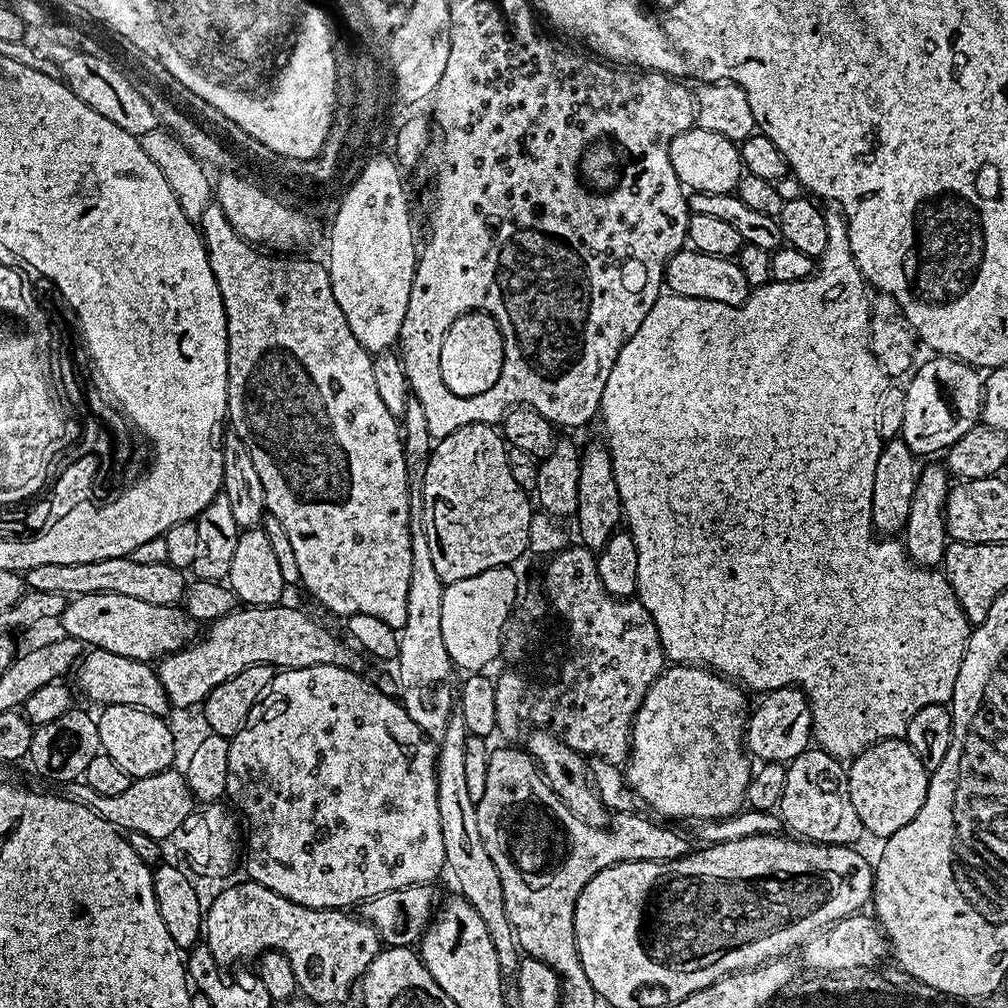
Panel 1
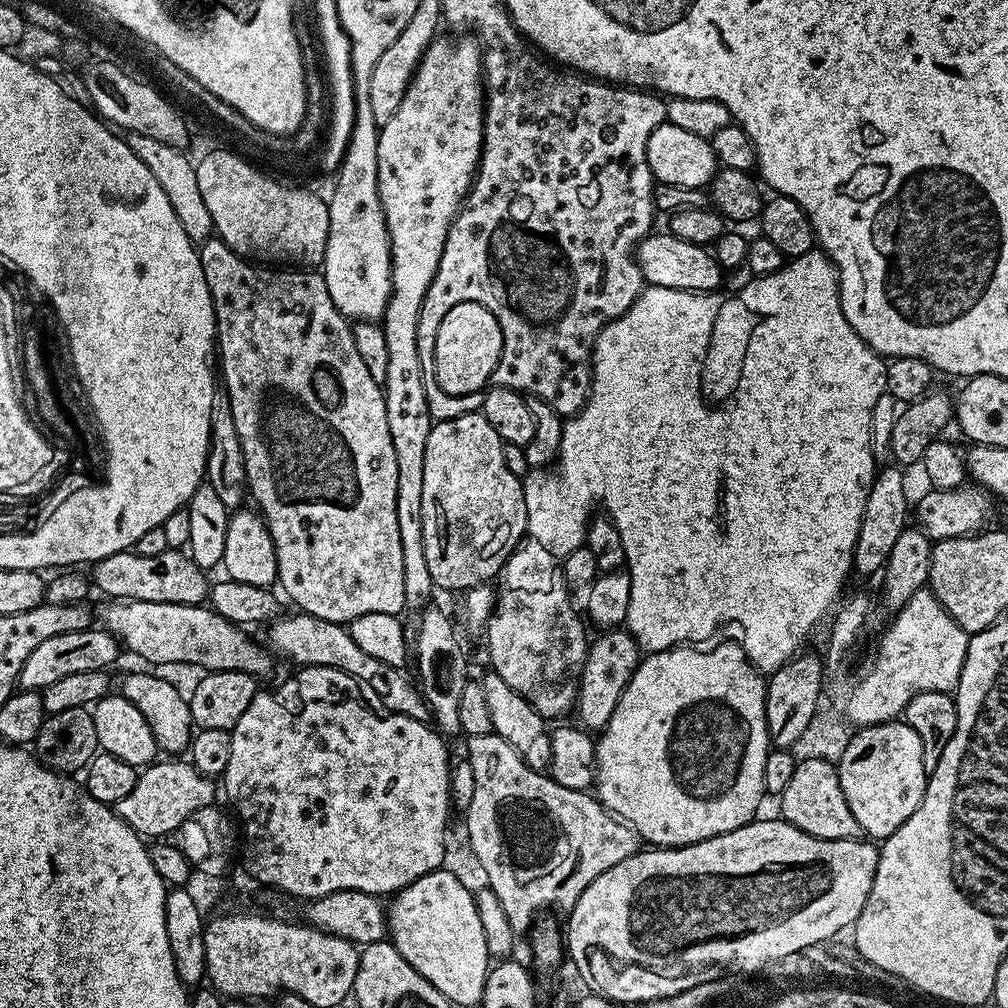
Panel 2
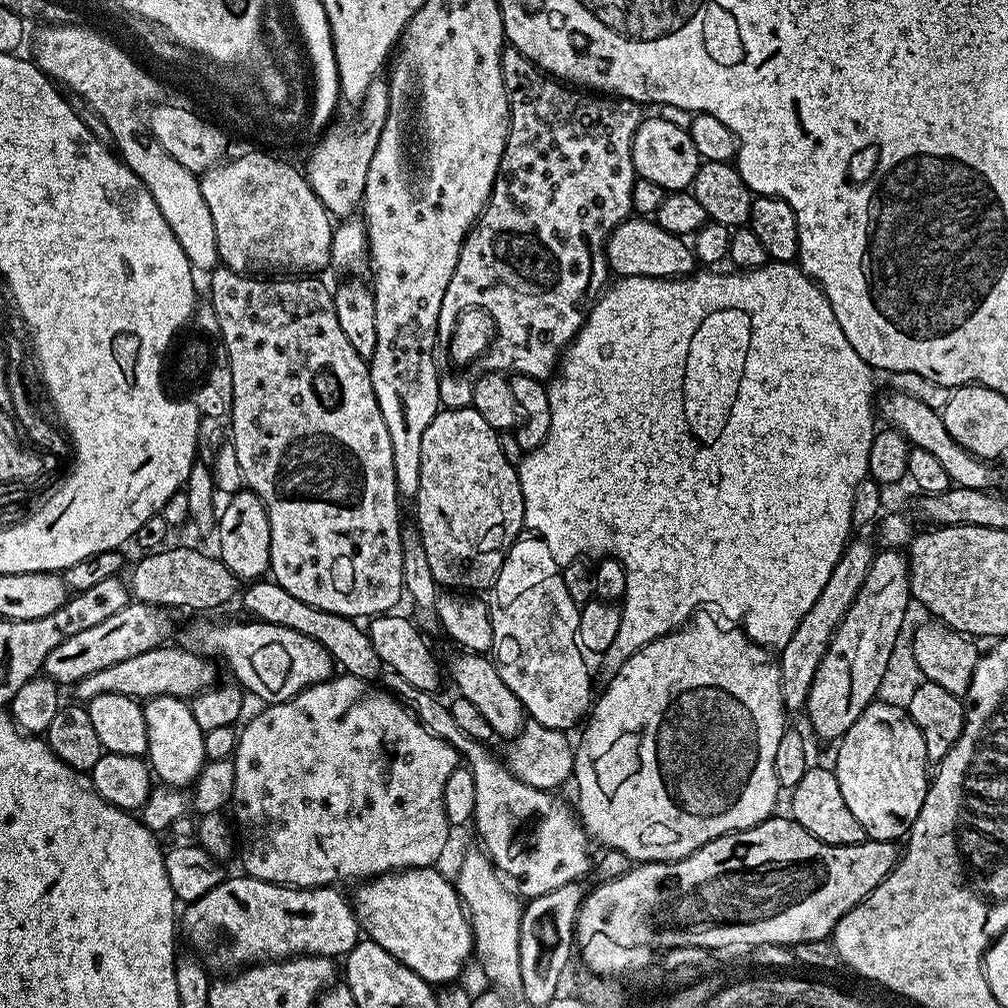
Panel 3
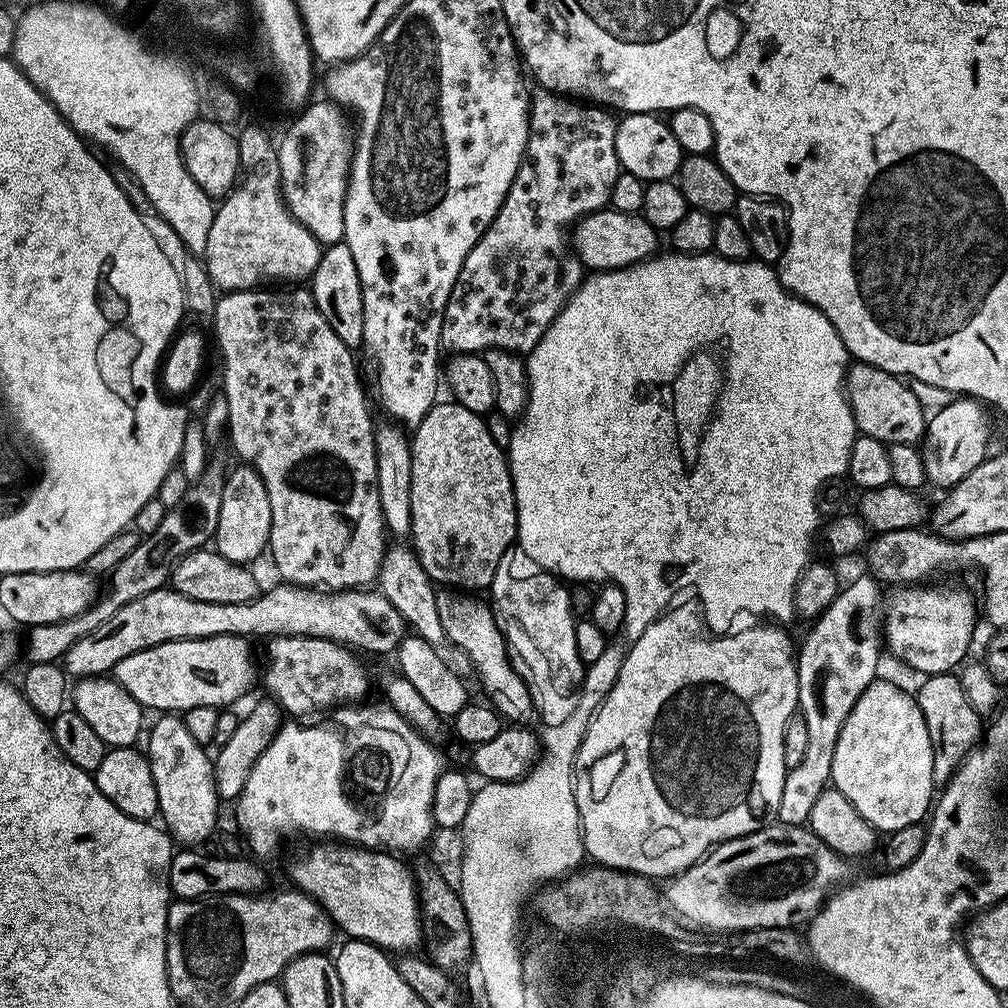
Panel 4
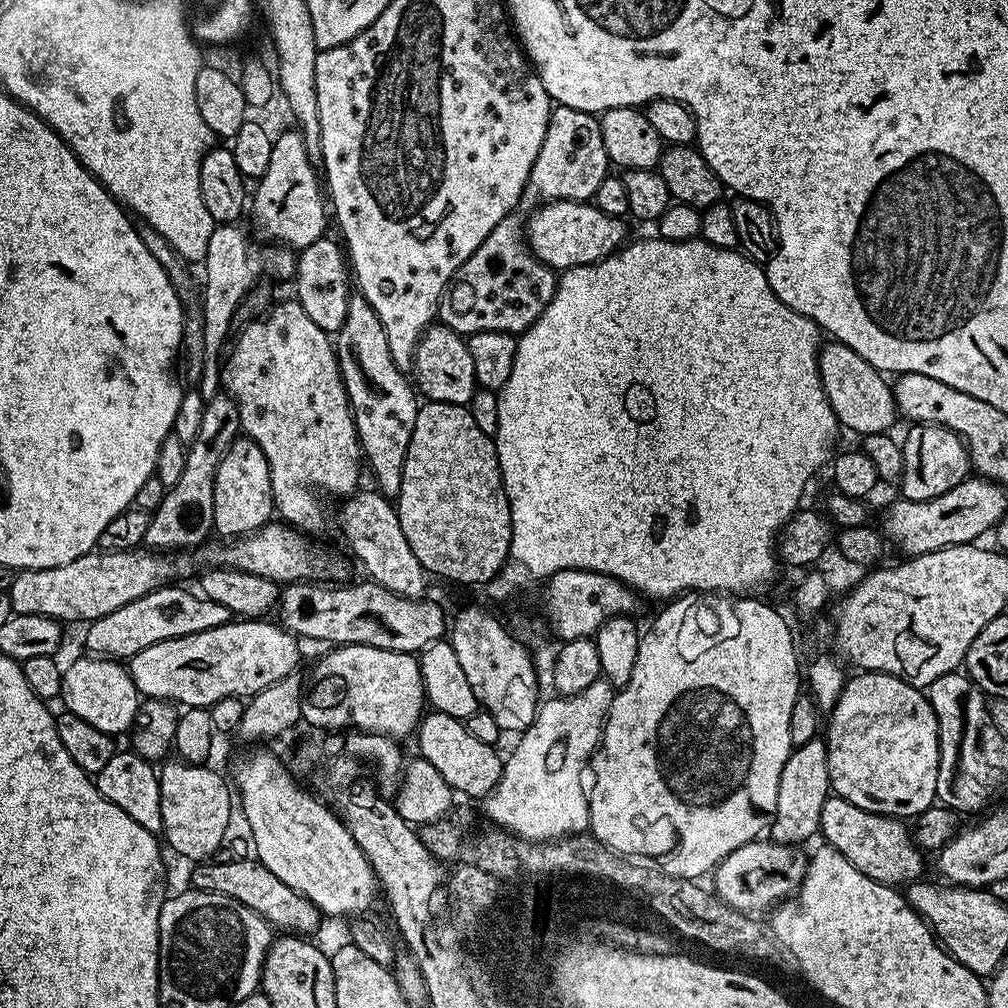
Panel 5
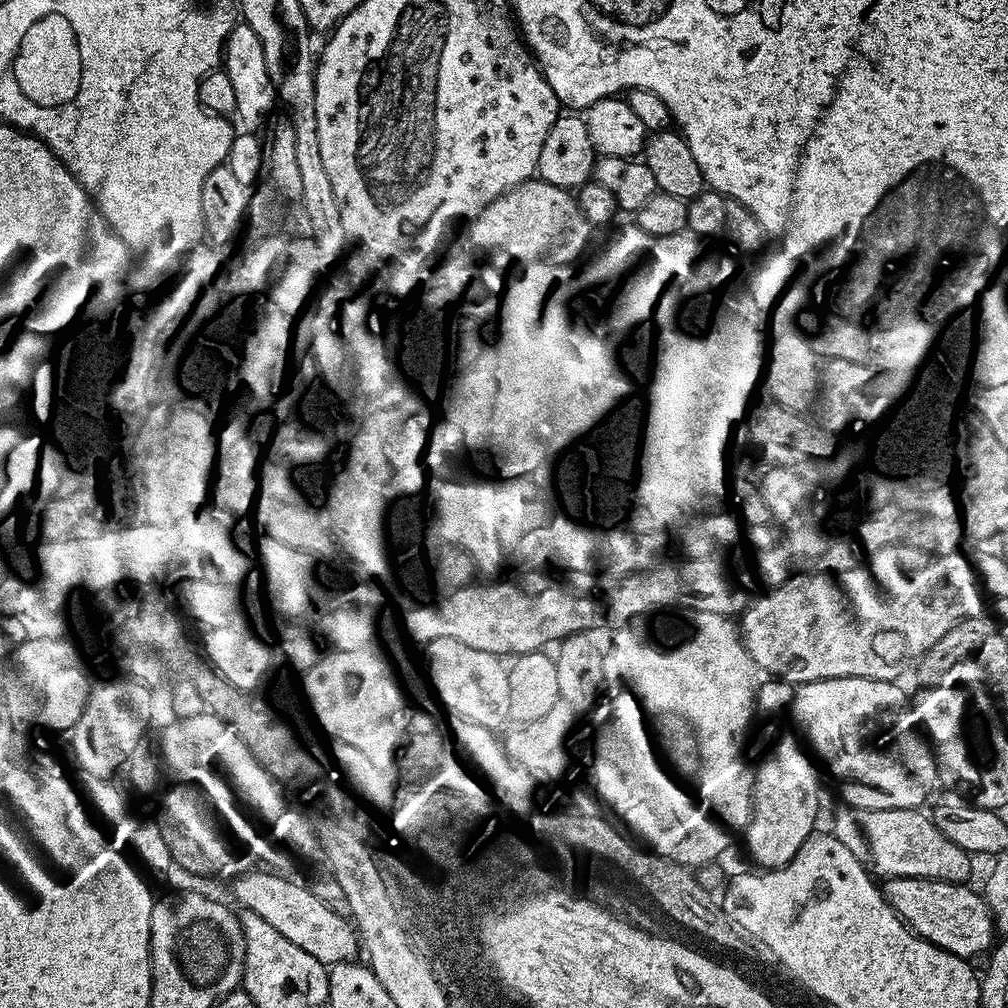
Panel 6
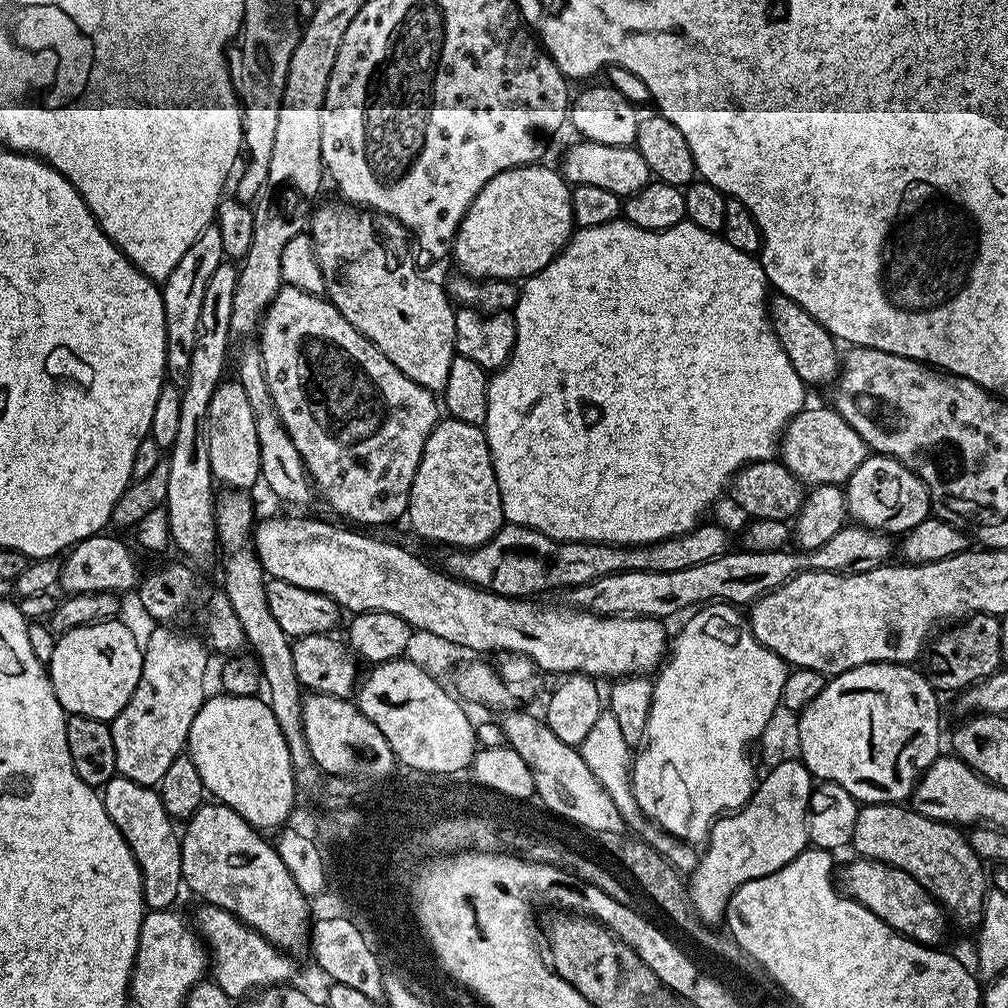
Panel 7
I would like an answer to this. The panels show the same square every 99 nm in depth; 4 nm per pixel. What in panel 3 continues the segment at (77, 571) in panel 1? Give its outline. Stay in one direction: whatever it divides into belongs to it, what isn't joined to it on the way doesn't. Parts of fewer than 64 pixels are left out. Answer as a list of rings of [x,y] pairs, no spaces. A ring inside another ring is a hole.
[[[167,548],[141,555],[144,557],[133,566],[132,577],[127,577],[131,595],[139,603],[159,604],[169,610],[193,608],[204,612],[207,608],[220,608],[230,603],[235,596],[237,599],[241,581],[225,566],[223,559],[207,556],[196,548]]]

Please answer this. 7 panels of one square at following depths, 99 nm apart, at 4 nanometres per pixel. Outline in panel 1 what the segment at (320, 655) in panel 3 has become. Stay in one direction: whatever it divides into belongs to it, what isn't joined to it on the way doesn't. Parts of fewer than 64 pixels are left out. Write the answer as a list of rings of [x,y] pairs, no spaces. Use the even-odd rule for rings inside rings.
[[[109,592],[71,597],[58,624],[64,627],[65,637],[79,640],[81,645],[149,662],[188,647],[198,636],[197,621],[191,619],[183,607],[141,602],[138,598],[126,598],[126,594]]]

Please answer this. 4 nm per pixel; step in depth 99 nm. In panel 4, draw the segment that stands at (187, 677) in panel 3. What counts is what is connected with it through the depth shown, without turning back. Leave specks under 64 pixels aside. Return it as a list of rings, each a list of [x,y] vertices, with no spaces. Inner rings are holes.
[[[215,636],[214,638],[194,638],[193,640],[175,640],[174,642],[162,642],[158,646],[150,646],[146,650],[138,650],[138,654],[130,654],[130,658],[122,658],[122,662],[118,662],[118,666],[114,666],[111,670],[111,679],[116,681],[118,686],[122,686],[122,690],[126,690],[126,694],[130,694],[130,698],[134,698],[134,702],[138,702],[141,708],[151,710],[156,714],[183,714],[194,710],[194,706],[210,706],[211,708],[220,710],[225,706],[232,706],[235,700],[240,700],[252,688],[252,683],[258,680],[258,664],[256,668],[256,660],[252,657],[252,648],[249,637],[246,636]]]

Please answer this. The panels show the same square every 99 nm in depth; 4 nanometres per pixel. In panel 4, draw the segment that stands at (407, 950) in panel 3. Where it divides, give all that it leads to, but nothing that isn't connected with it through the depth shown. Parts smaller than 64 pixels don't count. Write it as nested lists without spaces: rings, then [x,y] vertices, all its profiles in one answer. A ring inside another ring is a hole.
[[[316,842],[309,852],[304,852],[292,864],[292,880],[299,891],[304,892],[308,896],[314,897],[319,902],[320,907],[328,913],[329,918],[332,919],[333,925],[337,929],[340,928],[345,933],[345,937],[354,940],[365,940],[378,948],[383,948],[392,954],[411,953],[413,950],[419,949],[422,944],[422,917],[420,915],[420,902],[418,899],[418,884],[417,881],[412,881],[412,872],[403,864],[399,855],[393,854],[388,850],[373,850],[370,848],[361,848],[359,846],[345,846],[340,842]]]

